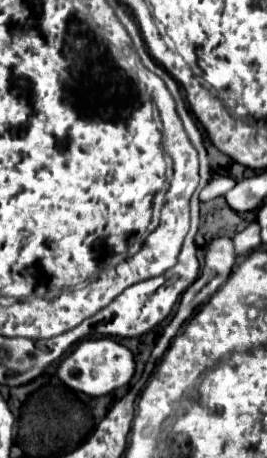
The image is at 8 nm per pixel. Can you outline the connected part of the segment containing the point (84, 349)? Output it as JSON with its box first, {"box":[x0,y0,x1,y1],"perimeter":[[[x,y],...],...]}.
{"box":[57,340,135,396],"perimeter":[[[83,340],[77,344],[73,354],[61,360],[57,368],[59,380],[77,392],[85,392],[89,396],[105,396],[121,386],[125,386],[135,374],[135,360],[129,348],[115,340]]]}

